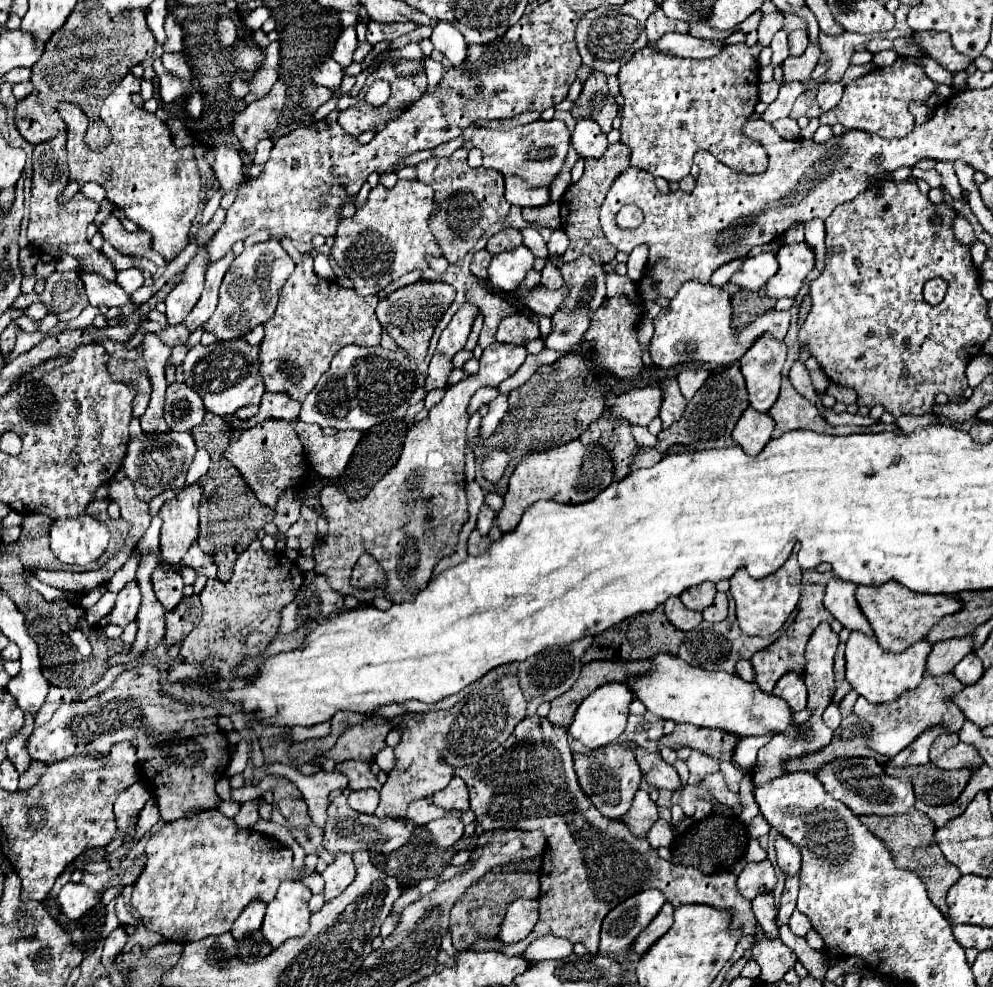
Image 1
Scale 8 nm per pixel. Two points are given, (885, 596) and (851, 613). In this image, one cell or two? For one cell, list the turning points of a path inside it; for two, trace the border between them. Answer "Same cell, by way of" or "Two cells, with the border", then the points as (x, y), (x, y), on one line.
Two cells, with the border (857, 586), (856, 599), (865, 618), (867, 618), (873, 629), (874, 637)

